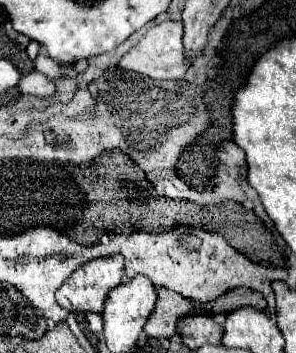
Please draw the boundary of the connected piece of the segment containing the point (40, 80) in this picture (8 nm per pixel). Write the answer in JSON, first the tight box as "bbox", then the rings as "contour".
{"bbox":[16,71,54,97],"contour":[[[32,71],[32,73],[28,73],[28,75],[16,85],[16,89],[22,91],[22,93],[38,95],[38,97],[50,97],[50,95],[54,93],[54,83],[52,83],[46,75],[42,75],[42,73],[38,73],[38,71]]]}

